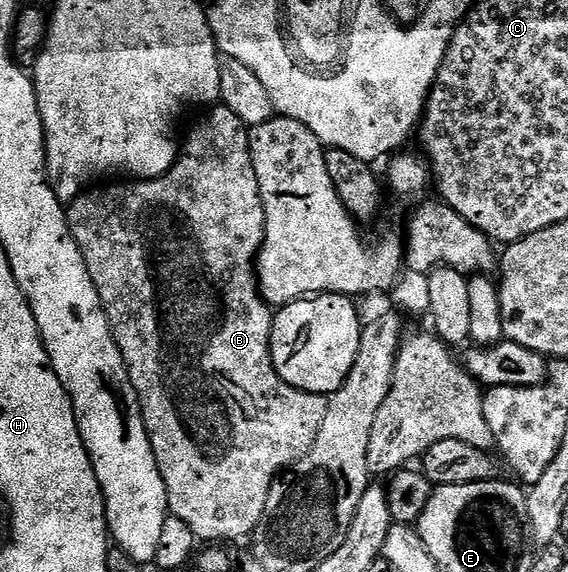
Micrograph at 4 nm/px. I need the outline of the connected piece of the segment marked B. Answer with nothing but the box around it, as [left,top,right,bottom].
[66,103,328,543]

